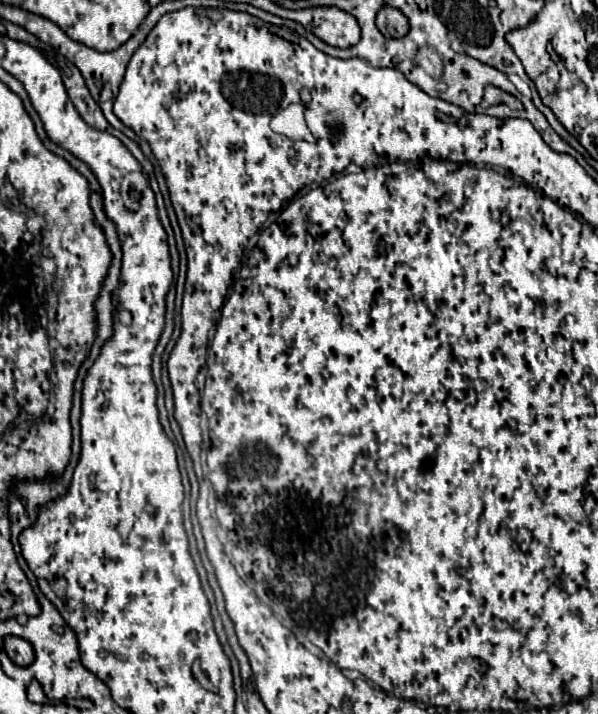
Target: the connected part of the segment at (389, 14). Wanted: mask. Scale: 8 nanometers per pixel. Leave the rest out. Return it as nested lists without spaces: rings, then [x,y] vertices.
[[[382,6],[376,14],[376,26],[386,38],[402,38],[408,32],[408,18],[392,6]]]

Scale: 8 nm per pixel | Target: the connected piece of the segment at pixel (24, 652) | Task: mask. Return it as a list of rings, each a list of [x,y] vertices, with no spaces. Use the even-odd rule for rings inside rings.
[[[14,636],[6,638],[6,652],[20,666],[26,666],[26,664],[30,664],[34,660],[32,646],[26,640],[20,640],[20,638],[14,638]]]

